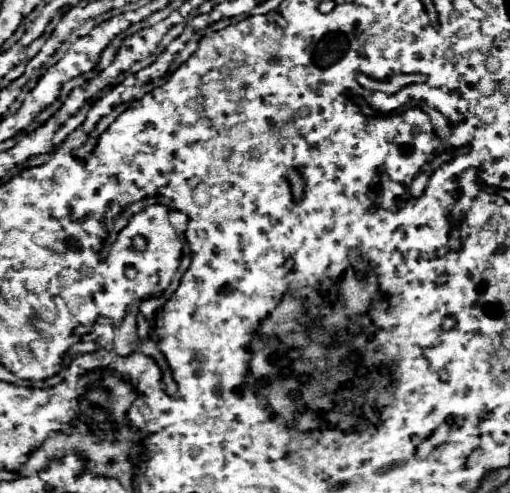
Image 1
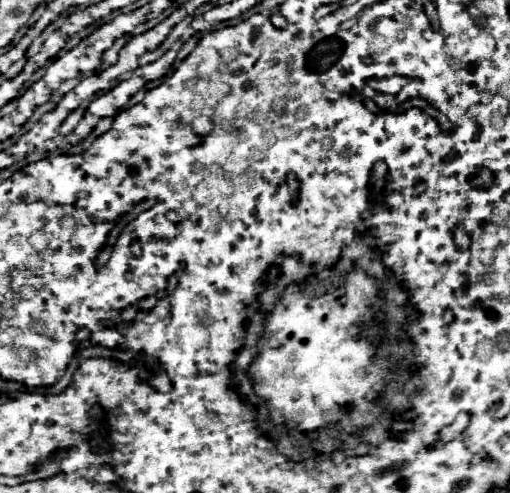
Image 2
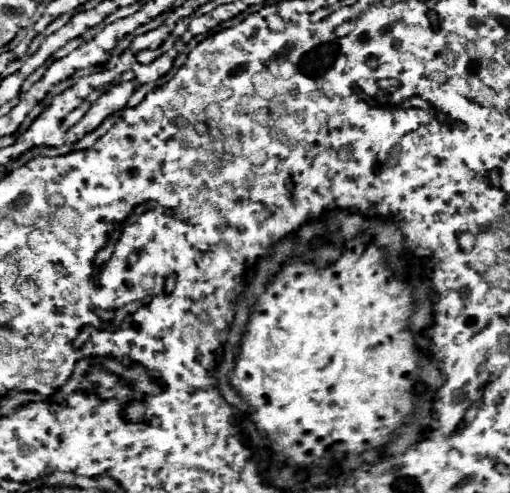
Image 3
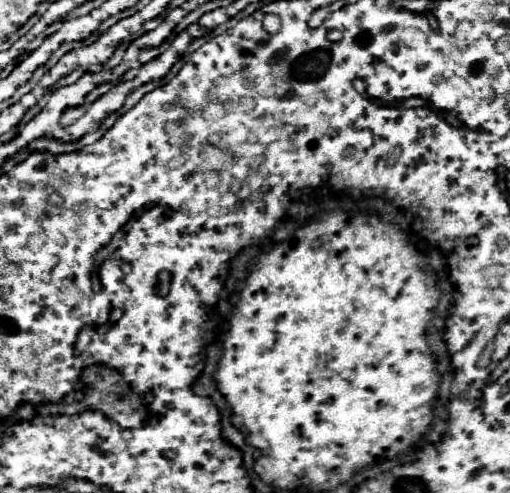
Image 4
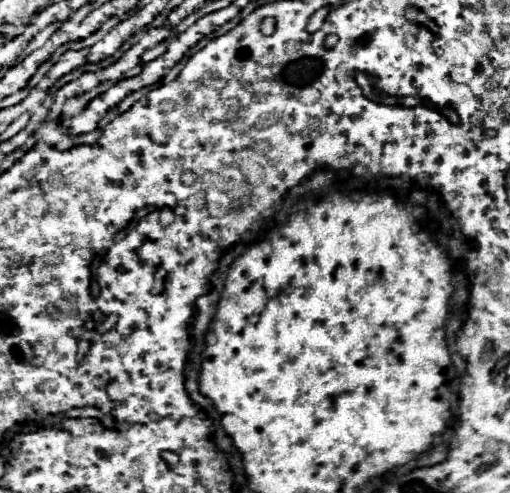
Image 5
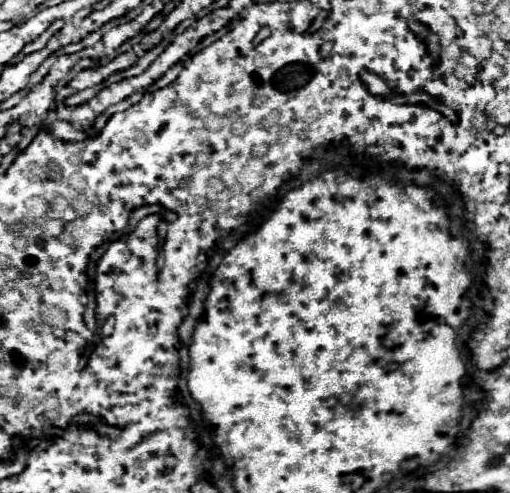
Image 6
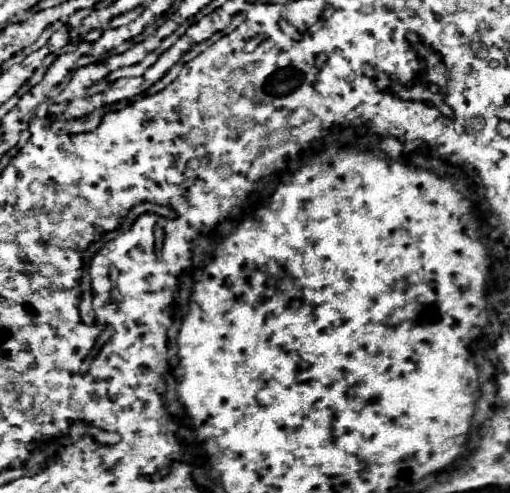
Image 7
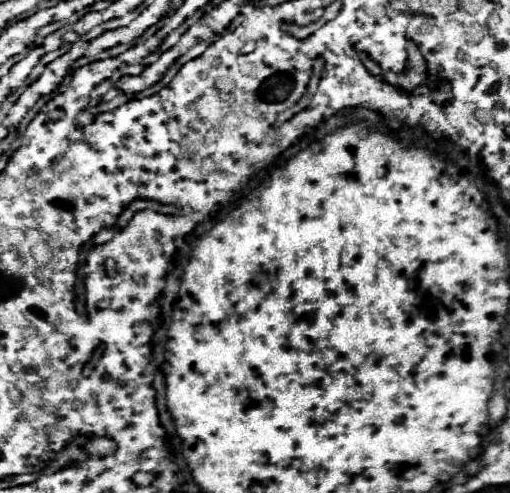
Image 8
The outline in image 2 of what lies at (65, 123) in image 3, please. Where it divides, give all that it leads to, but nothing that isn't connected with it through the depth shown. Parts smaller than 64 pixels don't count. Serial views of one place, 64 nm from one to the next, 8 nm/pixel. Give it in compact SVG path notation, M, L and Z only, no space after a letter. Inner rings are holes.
M76 110L69 114L66 119L66 127L60 127L60 133L62 135L68 135L71 133L78 123L83 118L84 112L82 110Z

